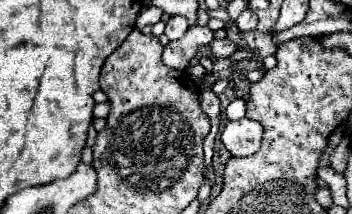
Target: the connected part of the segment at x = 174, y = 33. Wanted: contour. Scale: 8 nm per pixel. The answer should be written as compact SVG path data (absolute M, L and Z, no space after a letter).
M172 16L170 22L166 24L166 36L168 40L180 40L188 30L188 20L184 16Z

